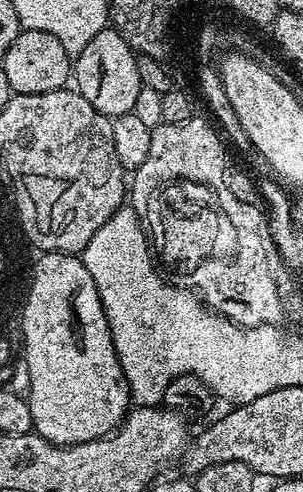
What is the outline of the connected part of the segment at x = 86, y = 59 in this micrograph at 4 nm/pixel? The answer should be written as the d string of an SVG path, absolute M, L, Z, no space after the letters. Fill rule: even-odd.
M112 27L102 29L74 58L73 85L78 93L97 111L106 117L117 118L131 112L133 103L137 103L137 91L143 89L141 75L137 71L137 53L129 43Z

